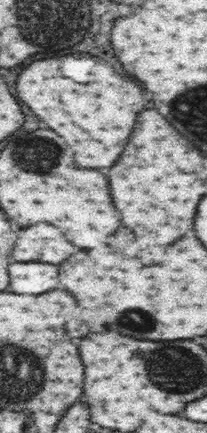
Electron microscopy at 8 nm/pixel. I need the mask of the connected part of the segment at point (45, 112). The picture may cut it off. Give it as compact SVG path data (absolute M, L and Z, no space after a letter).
M74 53L30 63L26 69L22 69L16 81L16 91L18 97L68 143L68 147L74 151L74 163L84 169L100 169L116 163L118 155L124 151L124 145L142 107L142 91L134 83L130 83L130 79L118 75L112 65L108 65L106 61L98 61L88 53Z

